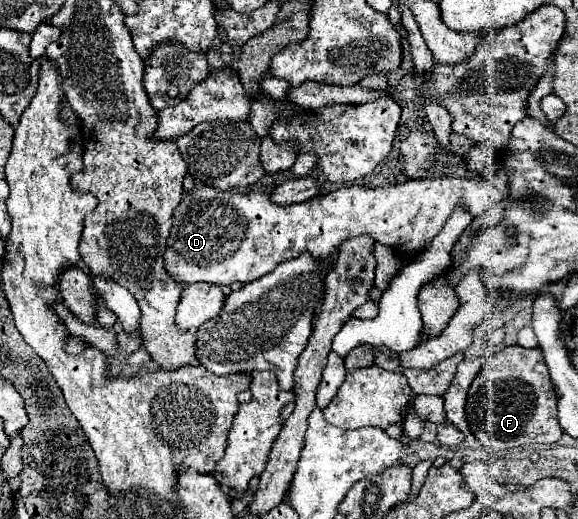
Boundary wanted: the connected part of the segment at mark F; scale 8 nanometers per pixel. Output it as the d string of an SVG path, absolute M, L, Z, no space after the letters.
M506 346L492 356L468 390L466 420L476 440L494 450L524 444L554 444L562 438L558 424L558 394L540 348Z

